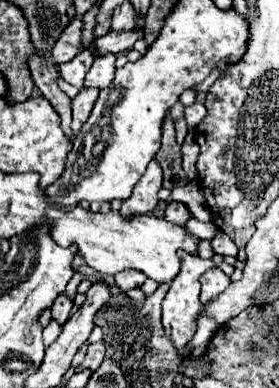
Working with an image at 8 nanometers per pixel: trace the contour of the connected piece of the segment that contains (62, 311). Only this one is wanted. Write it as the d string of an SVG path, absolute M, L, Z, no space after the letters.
M61 294L61 296L55 300L55 304L51 306L53 320L63 326L63 324L69 320L69 316L71 316L71 308L73 308L73 302L71 302L65 294Z

